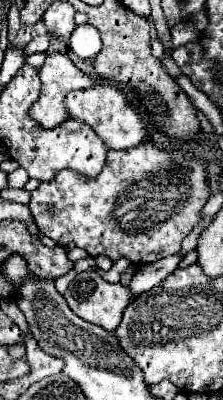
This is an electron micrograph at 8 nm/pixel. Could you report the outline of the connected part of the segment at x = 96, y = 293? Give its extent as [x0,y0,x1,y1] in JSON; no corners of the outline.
[65,272,129,332]

